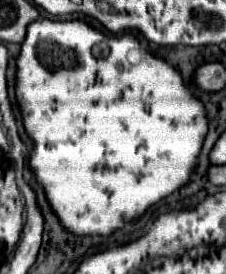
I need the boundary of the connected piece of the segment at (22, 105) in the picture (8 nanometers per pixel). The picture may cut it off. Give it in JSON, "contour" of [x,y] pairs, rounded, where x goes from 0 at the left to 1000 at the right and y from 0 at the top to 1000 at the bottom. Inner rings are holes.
{"contour":[[[150,73],[124,95],[115,139],[97,153],[80,219],[71,219],[71,372],[97,416],[97,453],[115,467],[115,489],[150,518],[150,547],[124,569],[133,628],[150,635],[159,664],[195,686],[204,730],[248,781],[274,832],[327,861],[487,861],[504,839],[611,810],[637,774],[699,745],[708,730],[743,723],[761,701],[796,693],[805,679],[841,672],[858,657],[858,628],[876,606],[876,569],[903,526],[903,504],[920,489],[920,416],[903,380],[858,350],[841,314],[814,299],[805,270],[726,212],[673,197],[646,168],[619,161],[619,146],[593,124],[469,124],[407,88],[372,73]]]}

